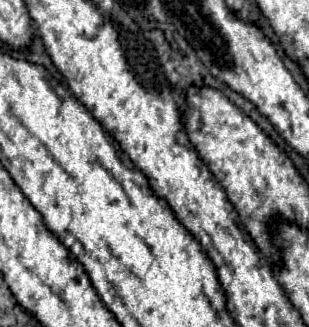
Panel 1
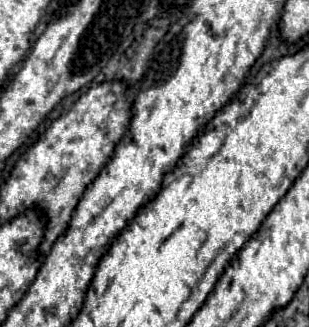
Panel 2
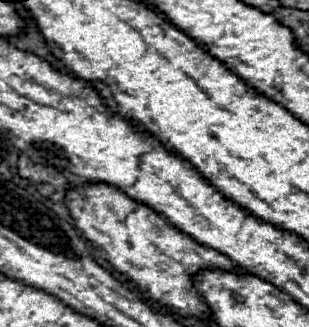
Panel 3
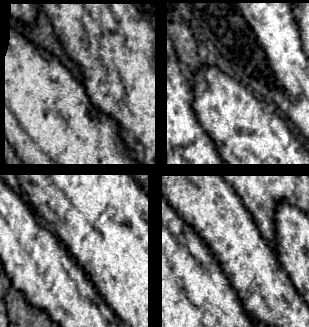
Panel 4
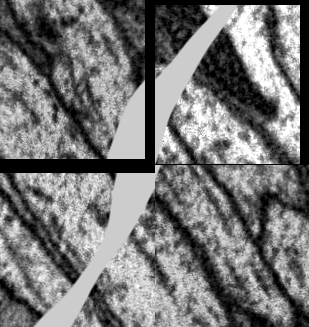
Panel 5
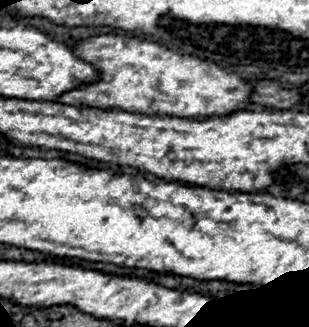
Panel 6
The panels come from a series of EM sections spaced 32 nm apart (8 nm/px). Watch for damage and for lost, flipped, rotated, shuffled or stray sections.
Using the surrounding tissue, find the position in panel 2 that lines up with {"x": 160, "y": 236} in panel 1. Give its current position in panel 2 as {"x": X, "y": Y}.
{"x": 148, "y": 236}

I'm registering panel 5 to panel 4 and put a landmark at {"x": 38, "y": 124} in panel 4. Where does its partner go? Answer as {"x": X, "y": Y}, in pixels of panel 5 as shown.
{"x": 7, "y": 117}

